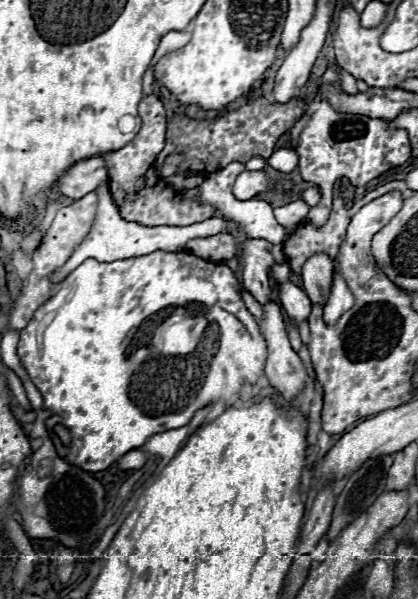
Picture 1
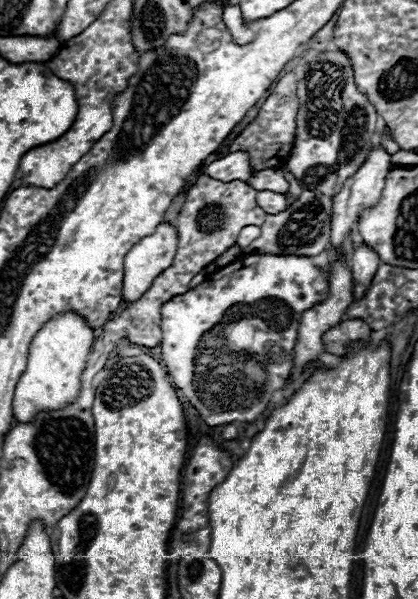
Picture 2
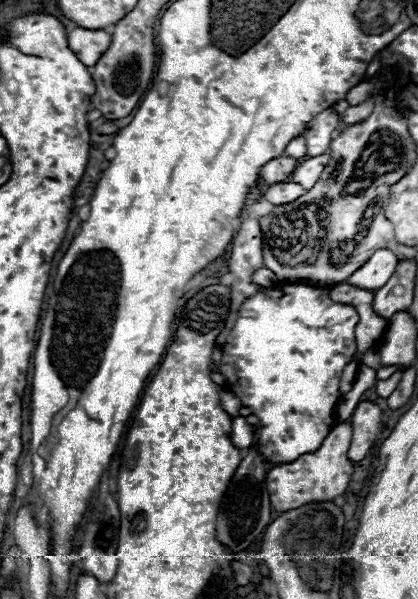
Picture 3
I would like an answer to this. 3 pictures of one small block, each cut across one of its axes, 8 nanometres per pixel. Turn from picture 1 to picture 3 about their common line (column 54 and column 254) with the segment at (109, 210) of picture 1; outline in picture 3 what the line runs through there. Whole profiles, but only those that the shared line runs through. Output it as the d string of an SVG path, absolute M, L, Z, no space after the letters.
M258 268L258 270L252 274L252 280L254 280L256 284L262 284L262 286L272 286L272 284L278 282L276 274L274 274L272 270L268 270L268 268Z

